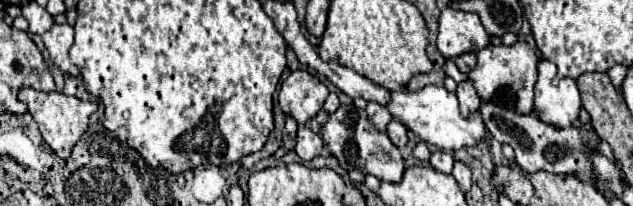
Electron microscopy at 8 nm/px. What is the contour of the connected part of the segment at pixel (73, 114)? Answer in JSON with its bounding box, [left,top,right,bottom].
[19,88,97,158]

